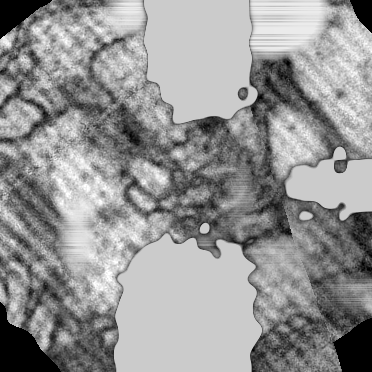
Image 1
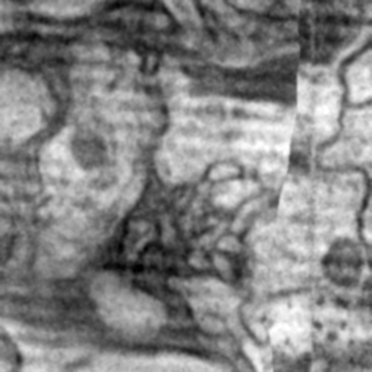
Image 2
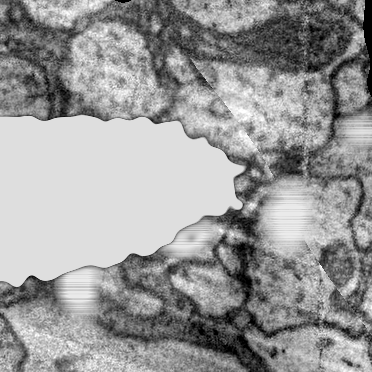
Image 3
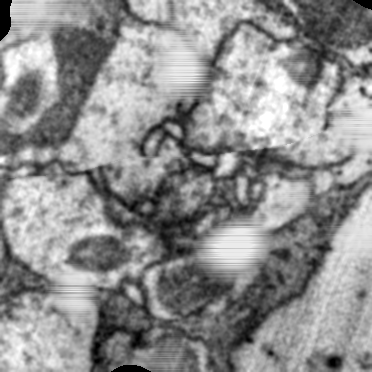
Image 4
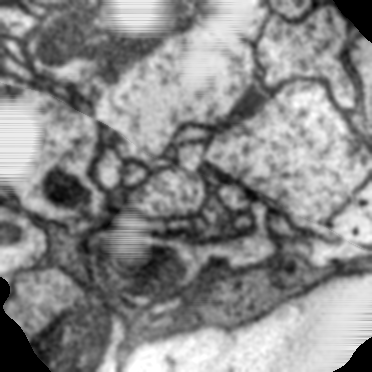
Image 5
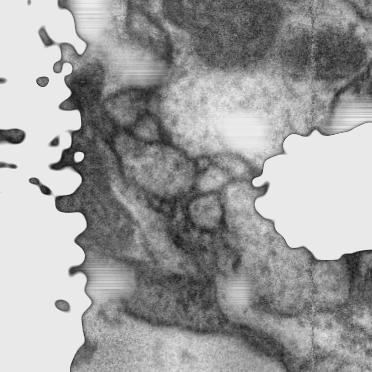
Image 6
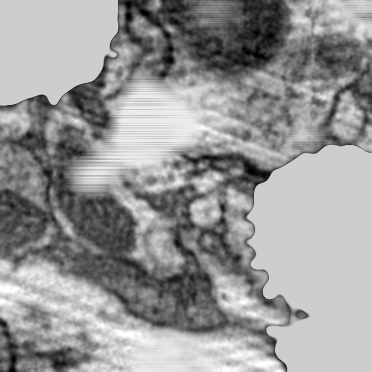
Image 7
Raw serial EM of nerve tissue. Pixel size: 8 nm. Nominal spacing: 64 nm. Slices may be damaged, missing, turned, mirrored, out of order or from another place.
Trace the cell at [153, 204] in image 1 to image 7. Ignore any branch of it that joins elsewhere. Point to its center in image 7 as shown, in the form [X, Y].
[233, 170]

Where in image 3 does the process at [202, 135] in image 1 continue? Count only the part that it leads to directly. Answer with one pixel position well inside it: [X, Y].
[237, 236]

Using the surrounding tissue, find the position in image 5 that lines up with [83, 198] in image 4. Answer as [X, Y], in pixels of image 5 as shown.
[89, 142]

